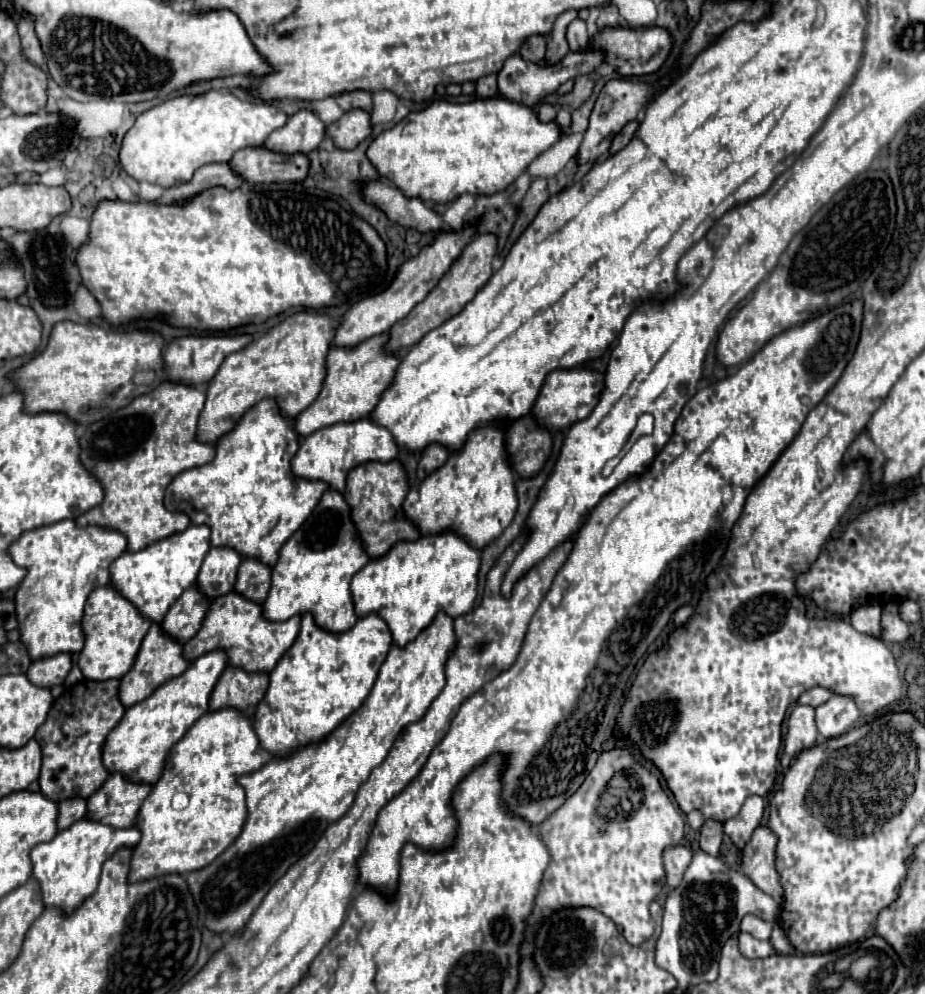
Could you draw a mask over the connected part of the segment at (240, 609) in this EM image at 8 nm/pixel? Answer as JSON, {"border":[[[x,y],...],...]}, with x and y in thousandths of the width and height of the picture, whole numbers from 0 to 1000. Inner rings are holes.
{"border":[[[249,595],[240,601],[234,601],[227,609],[227,615],[223,617],[223,623],[205,645],[199,647],[201,651],[201,663],[212,663],[225,655],[242,653],[246,659],[246,669],[253,671],[266,671],[266,675],[294,675],[303,661],[316,651],[322,635],[324,635],[324,619],[314,621],[311,625],[298,627],[290,625],[283,619],[283,609],[275,607],[266,601],[262,601],[255,595]]]}

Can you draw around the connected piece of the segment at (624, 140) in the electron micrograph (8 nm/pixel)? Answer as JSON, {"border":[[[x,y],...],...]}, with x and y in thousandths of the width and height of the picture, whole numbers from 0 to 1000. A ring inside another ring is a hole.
{"border":[[[681,122],[681,124],[677,124],[677,128],[664,138],[664,142],[662,142],[662,148],[659,148],[659,154],[666,154],[666,152],[670,152],[672,148],[677,148],[679,144],[681,144],[681,140],[685,138],[685,134],[688,134],[688,130],[690,130],[690,122]]]}

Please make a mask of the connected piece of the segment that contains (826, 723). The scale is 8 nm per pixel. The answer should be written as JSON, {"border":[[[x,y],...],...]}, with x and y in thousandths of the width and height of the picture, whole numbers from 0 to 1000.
{"border":[[[902,697],[891,709],[882,711],[882,729],[891,743],[908,741],[923,731],[930,723],[930,715],[921,701]]]}

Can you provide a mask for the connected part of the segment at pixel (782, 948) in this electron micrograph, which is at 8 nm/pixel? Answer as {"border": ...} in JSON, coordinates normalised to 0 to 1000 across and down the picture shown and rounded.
{"border":[[[837,933],[832,947],[835,947],[835,951],[837,951],[837,955],[839,955],[841,959],[845,959],[845,961],[856,961],[856,959],[858,959],[856,949],[852,947],[850,939],[848,939],[843,933]]]}

